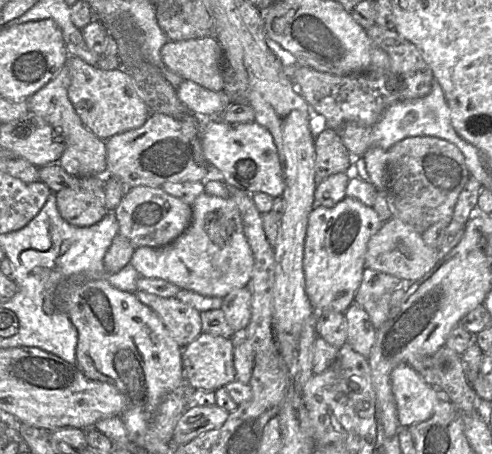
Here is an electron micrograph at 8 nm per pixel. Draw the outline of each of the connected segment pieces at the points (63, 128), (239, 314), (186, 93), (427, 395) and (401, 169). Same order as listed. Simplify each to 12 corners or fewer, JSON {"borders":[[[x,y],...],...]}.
{"borders":[[[64,66],[27,99],[29,113],[64,137],[58,164],[106,176],[106,141],[80,120]],[[235,289],[220,309],[233,332],[251,317],[251,293]],[[190,80],[176,92],[201,117],[216,117],[231,104],[214,92]],[[409,364],[390,374],[400,426],[430,418],[445,397]],[[435,136],[387,150],[392,217],[450,223],[470,175]]]}

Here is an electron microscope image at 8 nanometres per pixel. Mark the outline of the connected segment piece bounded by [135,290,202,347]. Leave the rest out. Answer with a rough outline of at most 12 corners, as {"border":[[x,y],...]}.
{"border":[[135,294],[180,347],[202,333],[200,312],[174,297]]}

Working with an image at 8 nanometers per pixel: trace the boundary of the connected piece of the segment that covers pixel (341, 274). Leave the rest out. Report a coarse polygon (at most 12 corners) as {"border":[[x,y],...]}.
{"border":[[345,196],[308,216],[303,269],[316,312],[344,312],[382,221]]}

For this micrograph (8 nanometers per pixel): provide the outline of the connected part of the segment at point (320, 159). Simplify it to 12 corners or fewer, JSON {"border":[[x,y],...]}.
{"border":[[330,128],[314,136],[316,184],[355,157]]}

